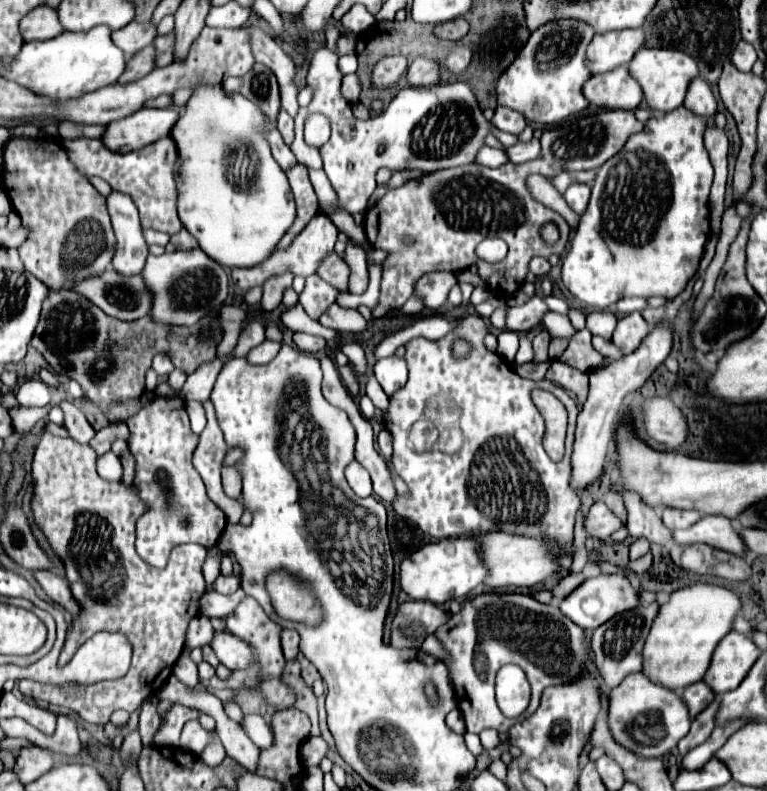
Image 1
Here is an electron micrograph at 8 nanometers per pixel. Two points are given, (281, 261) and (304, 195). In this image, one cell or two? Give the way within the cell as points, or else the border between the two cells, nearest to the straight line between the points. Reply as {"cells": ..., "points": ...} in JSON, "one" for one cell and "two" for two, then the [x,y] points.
{"cells":"two","points":[[278,250],[288,247],[291,241],[309,224],[309,221],[320,212]]}

